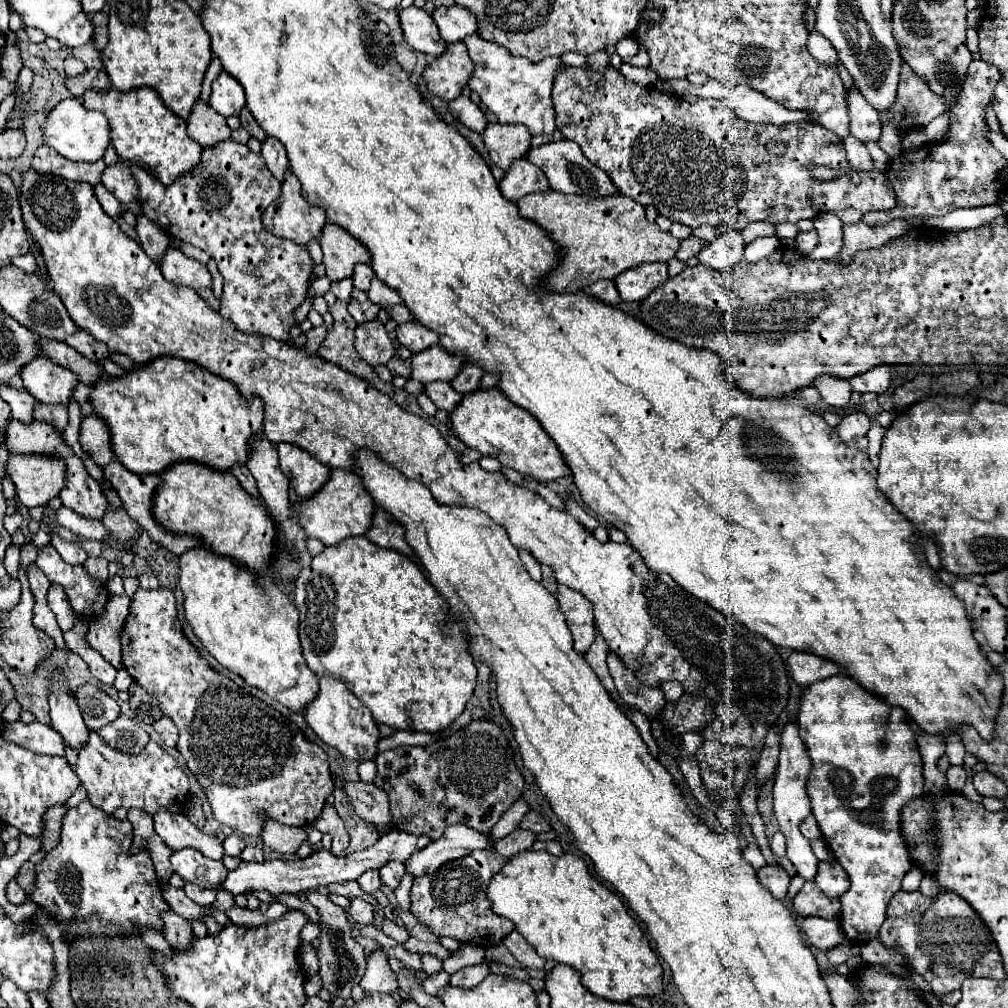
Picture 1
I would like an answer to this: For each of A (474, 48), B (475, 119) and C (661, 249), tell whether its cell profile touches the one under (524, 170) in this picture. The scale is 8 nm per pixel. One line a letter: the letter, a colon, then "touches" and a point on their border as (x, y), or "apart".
A: apart
B: apart
C: touches (533, 192)

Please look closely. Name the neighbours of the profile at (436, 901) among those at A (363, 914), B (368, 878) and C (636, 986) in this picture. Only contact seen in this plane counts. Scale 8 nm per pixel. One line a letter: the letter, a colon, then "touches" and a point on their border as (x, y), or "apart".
A: apart
B: apart
C: touches (491, 901)

